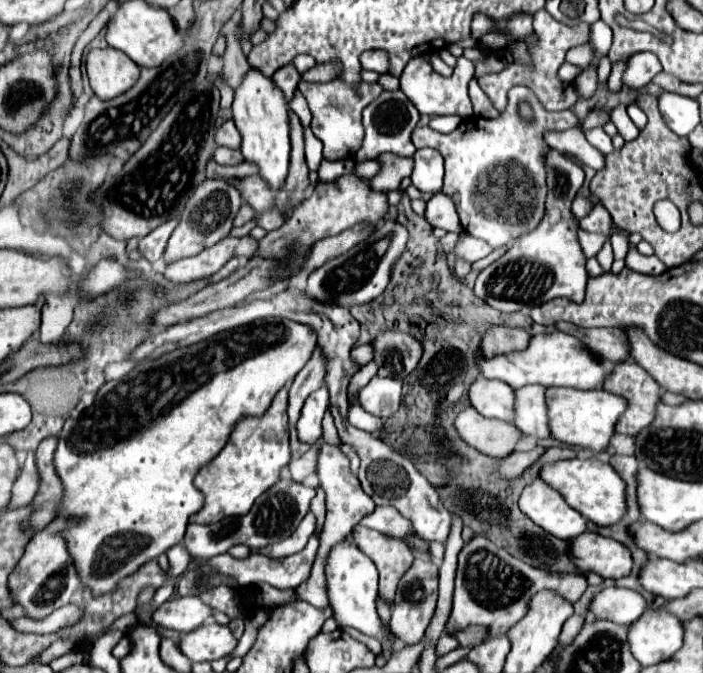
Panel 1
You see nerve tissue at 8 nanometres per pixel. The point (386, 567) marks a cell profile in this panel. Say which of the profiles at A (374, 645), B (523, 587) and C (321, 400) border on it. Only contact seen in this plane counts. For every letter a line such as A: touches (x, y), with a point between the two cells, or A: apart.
A: apart
B: apart
C: apart

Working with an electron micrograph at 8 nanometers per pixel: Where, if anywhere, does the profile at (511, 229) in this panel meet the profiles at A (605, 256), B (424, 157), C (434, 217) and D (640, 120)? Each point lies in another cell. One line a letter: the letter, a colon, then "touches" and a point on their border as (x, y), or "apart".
A: apart
B: touches (442, 161)
C: touches (459, 218)
D: apart

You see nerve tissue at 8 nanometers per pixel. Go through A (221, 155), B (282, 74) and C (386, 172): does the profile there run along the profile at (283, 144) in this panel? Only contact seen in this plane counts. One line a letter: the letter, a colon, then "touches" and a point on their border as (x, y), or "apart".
A: touches (242, 154)
B: touches (279, 88)
C: apart

